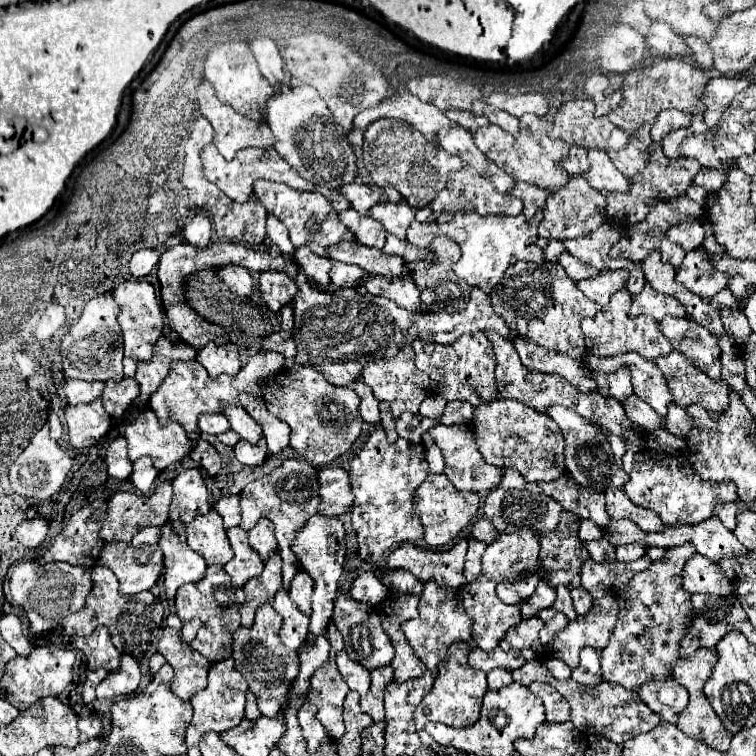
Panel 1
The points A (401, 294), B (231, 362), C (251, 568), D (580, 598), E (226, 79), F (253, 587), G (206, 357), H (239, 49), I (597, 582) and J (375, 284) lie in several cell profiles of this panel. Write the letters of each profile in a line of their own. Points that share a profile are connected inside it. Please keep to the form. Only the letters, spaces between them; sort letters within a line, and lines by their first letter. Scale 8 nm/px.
A J
B G
C
D
E H
F
I

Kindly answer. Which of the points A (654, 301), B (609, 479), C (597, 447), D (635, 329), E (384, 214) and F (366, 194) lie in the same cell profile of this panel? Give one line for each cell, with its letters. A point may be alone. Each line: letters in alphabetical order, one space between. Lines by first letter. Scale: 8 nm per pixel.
A
B C
D
E
F

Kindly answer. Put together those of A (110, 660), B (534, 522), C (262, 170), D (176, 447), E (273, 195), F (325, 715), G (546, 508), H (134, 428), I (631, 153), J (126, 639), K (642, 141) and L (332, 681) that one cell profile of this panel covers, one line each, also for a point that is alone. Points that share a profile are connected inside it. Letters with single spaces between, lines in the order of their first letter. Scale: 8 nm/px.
A
B G
C
D H
E
F L
I K
J

